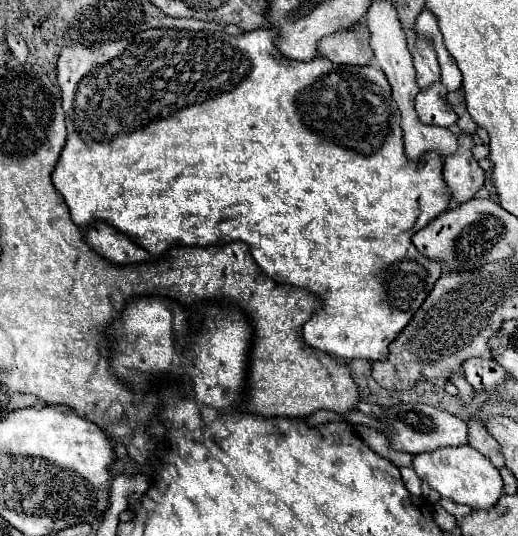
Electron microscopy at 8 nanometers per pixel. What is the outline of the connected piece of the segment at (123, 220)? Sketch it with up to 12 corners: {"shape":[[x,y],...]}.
{"shape":[[66,46],[76,226],[246,242],[386,360],[452,202],[380,68]]}

